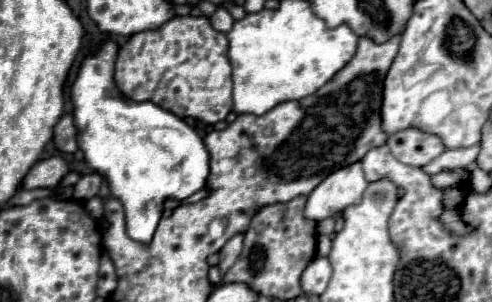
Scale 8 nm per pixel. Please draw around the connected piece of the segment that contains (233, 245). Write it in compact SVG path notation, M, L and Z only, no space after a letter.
M236 234L236 236L232 236L228 242L226 242L226 246L222 248L222 256L220 256L220 270L222 270L222 274L236 262L236 258L240 256L240 252L242 252L242 242L244 242L244 234Z

